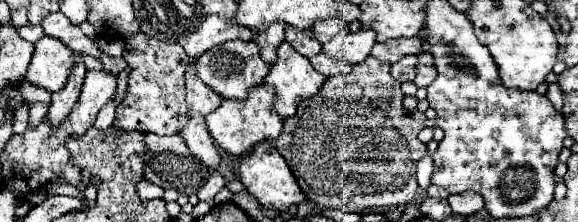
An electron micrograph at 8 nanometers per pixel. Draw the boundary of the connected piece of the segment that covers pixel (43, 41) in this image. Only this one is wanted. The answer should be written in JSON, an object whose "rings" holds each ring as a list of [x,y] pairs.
{"rings":[[[44,36],[34,44],[34,56],[26,72],[26,80],[48,92],[58,92],[66,84],[66,74],[70,74],[72,50],[66,50],[56,38]]]}

